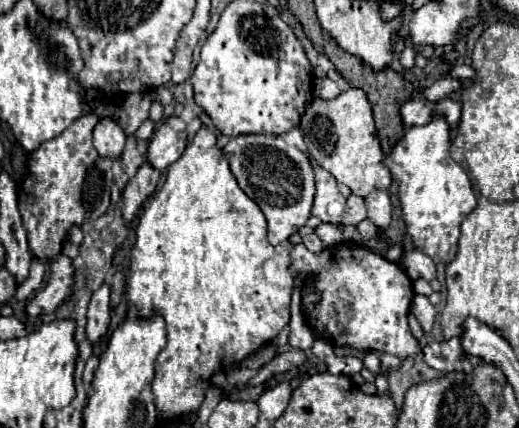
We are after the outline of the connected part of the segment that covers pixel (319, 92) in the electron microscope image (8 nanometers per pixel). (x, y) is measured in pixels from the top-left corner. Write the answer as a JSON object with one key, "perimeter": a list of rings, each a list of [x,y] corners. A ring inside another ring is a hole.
{"perimeter":[[[316,78],[314,80],[314,98],[320,100],[332,100],[340,94],[336,82],[332,82],[330,78]]]}

